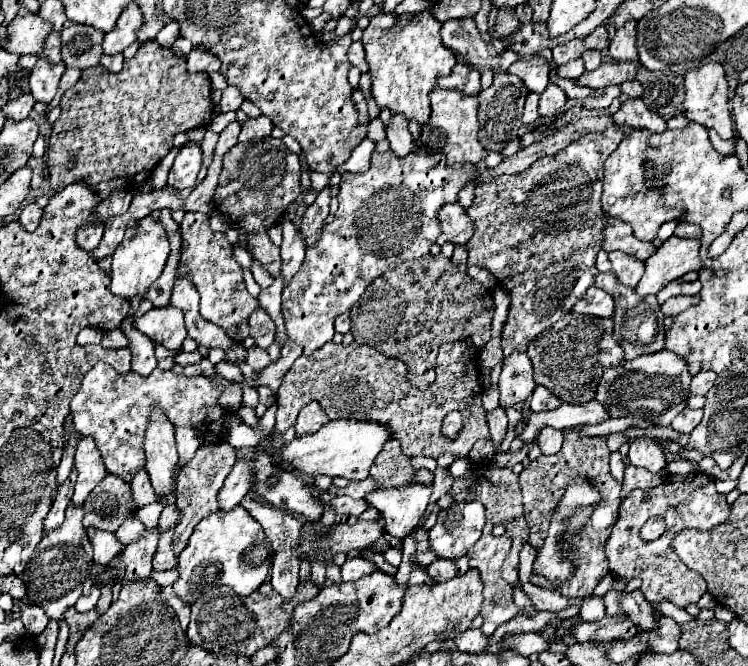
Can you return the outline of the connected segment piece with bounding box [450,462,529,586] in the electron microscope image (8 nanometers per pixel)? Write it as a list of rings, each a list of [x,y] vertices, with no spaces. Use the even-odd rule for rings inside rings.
[[[470,462],[470,474],[464,478],[454,478],[450,494],[456,502],[464,502],[466,498],[480,500],[486,508],[486,522],[502,524],[506,528],[506,534],[512,538],[512,552],[502,564],[502,576],[510,586],[518,586],[520,584],[518,582],[518,552],[522,550],[522,546],[529,538],[529,528],[522,514],[522,494],[520,494],[518,474],[514,474],[510,468],[498,468],[494,464],[484,464],[484,462]]]

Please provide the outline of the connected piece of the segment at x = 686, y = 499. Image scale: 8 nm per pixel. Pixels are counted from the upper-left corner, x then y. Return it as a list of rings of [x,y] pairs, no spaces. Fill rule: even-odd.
[[[690,472],[686,476],[668,476],[660,486],[650,490],[632,490],[620,504],[618,522],[612,528],[612,534],[606,542],[606,556],[610,560],[610,570],[616,576],[624,578],[640,578],[640,592],[648,602],[670,600],[678,608],[686,608],[688,604],[696,604],[700,596],[706,592],[706,582],[702,576],[692,572],[670,546],[670,536],[684,526],[696,526],[696,530],[708,530],[722,524],[730,516],[730,504],[726,496],[718,494],[714,488],[714,478],[704,472]],[[662,516],[666,518],[666,540],[644,542],[640,538],[640,528],[646,518]]]

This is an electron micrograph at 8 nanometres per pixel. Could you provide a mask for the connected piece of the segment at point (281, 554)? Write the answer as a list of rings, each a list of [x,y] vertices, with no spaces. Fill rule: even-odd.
[[[246,496],[242,502],[240,502],[254,520],[260,522],[260,526],[264,528],[264,534],[266,538],[272,542],[272,548],[274,548],[274,562],[272,562],[272,574],[270,574],[270,584],[272,588],[284,598],[292,598],[298,590],[298,568],[300,568],[300,560],[298,560],[298,552],[296,552],[296,546],[298,546],[298,540],[300,540],[300,528],[302,528],[302,522],[294,516],[290,516],[288,512],[282,512],[282,510],[276,510],[268,504],[260,504],[256,500],[252,500],[252,496]]]

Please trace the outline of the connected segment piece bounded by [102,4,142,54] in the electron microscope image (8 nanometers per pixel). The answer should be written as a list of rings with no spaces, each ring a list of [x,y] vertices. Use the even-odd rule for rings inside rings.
[[[130,4],[118,18],[116,28],[104,34],[102,52],[104,54],[120,54],[136,40],[136,30],[142,26],[142,14],[136,4]]]

